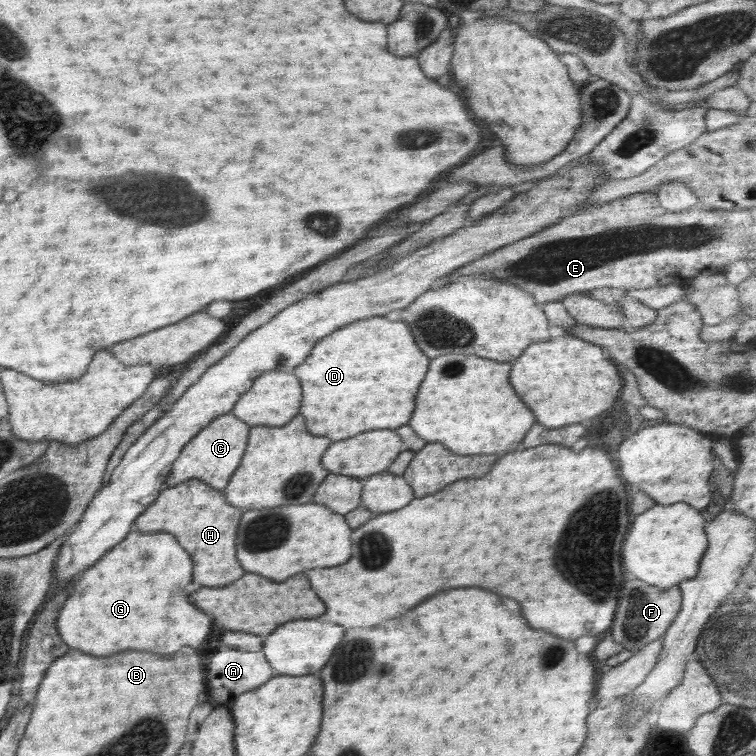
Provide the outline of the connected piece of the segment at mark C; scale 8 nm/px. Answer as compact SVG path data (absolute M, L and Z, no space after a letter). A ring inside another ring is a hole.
M231 412L213 419L182 448L178 458L174 460L170 468L170 474L162 483L161 490L169 489L190 479L200 479L208 483L213 489L222 491L234 471L240 466L248 445L251 427L246 422L236 418Z

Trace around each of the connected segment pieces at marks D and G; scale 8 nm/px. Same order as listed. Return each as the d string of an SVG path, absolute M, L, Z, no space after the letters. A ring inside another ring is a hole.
M394 316L370 317L361 321L352 322L352 324L348 326L342 326L342 328L338 328L338 330L334 330L332 334L328 334L326 338L322 338L321 341L318 341L316 346L310 351L310 354L292 371L301 383L303 391L299 414L304 417L307 432L315 436L330 438L332 442L338 442L370 430L397 429L398 427L408 424L416 405L415 399L417 398L416 394L418 394L416 390L420 388L422 378L424 378L426 372L428 372L428 364L430 364L430 358L426 358L426 354L418 348L416 339L414 339L410 327L406 325L406 321L398 320Z
M131 530L129 536L120 545L110 549L86 574L80 574L82 580L75 584L74 594L64 602L57 618L57 631L67 646L78 648L94 656L108 656L128 648L148 650L158 654L174 654L186 646L198 646L207 640L210 632L210 618L196 606L186 602L184 588L192 582L192 560L182 550L177 538L167 532L143 533Z

